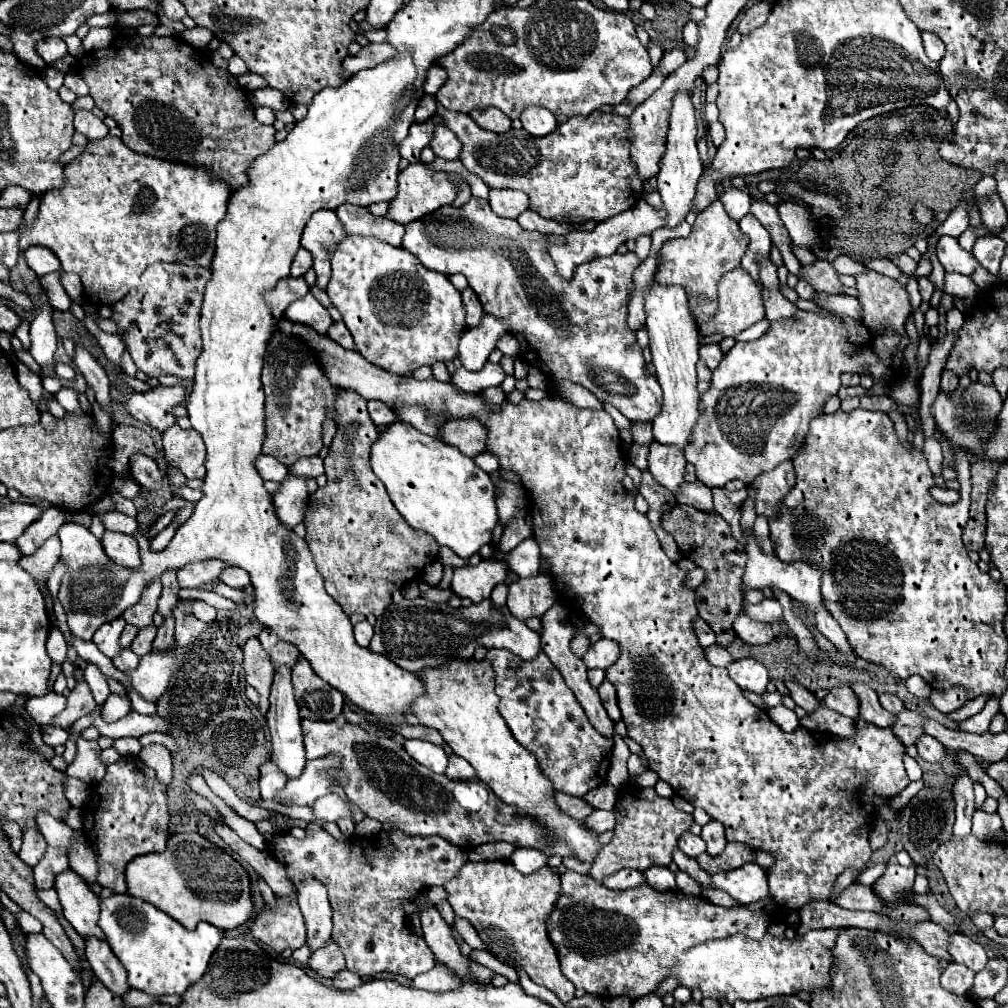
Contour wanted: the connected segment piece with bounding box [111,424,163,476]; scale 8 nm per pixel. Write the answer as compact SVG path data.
M117 424L113 430L113 458L111 458L111 468L117 476L129 468L129 458L133 454L145 454L153 458L155 462L163 462L163 452L157 448L155 440L133 426Z

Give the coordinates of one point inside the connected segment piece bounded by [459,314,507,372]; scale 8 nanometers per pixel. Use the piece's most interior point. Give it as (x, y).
(476, 345)

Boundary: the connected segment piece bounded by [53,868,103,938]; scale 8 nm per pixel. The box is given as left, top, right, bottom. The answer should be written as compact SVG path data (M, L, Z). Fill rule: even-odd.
M69 868L55 876L53 888L59 894L63 914L71 922L71 926L81 936L103 938L101 928L97 928L101 900L93 894L89 884Z

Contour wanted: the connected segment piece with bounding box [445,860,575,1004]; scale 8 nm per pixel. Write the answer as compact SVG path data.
M509 860L467 862L459 876L445 884L445 890L449 892L449 904L455 914L473 924L479 938L485 942L485 948L497 960L521 966L535 984L555 992L563 1004L575 996L575 986L561 974L555 948L545 932L545 918L561 892L559 874L549 866L543 866L525 876L517 872Z

